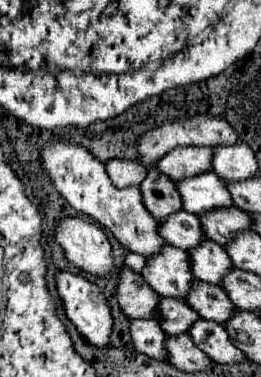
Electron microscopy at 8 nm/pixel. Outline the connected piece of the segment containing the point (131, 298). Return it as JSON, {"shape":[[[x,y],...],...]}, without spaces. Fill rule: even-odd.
{"shape":[[[129,267],[119,269],[117,281],[117,303],[127,317],[133,319],[151,319],[157,307],[159,295],[145,285],[143,277]]]}

